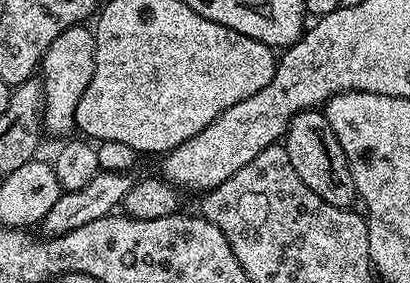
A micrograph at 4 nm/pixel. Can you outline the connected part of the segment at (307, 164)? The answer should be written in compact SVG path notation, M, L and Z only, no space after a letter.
M319 110L298 112L287 125L285 147L289 154L289 162L293 162L293 170L297 170L297 178L313 190L329 206L350 209L356 203L355 179L351 173L352 161L341 150L341 142L337 142L337 134L333 134L333 126L329 126L326 115Z

